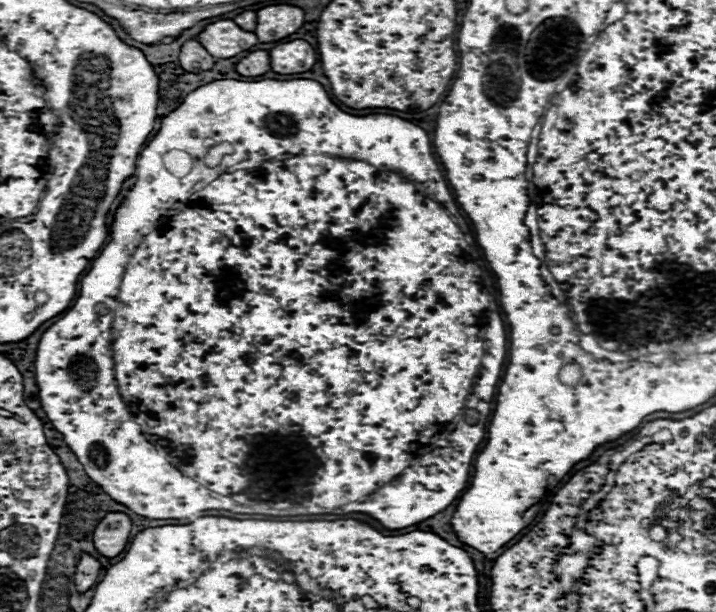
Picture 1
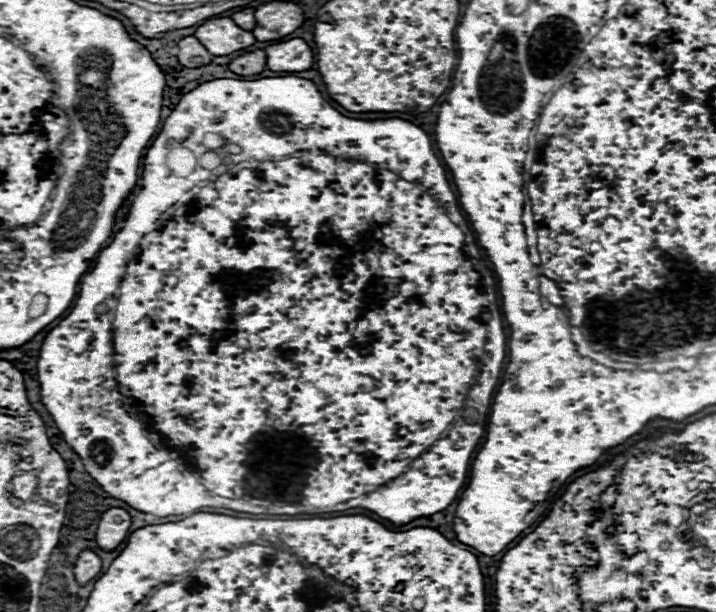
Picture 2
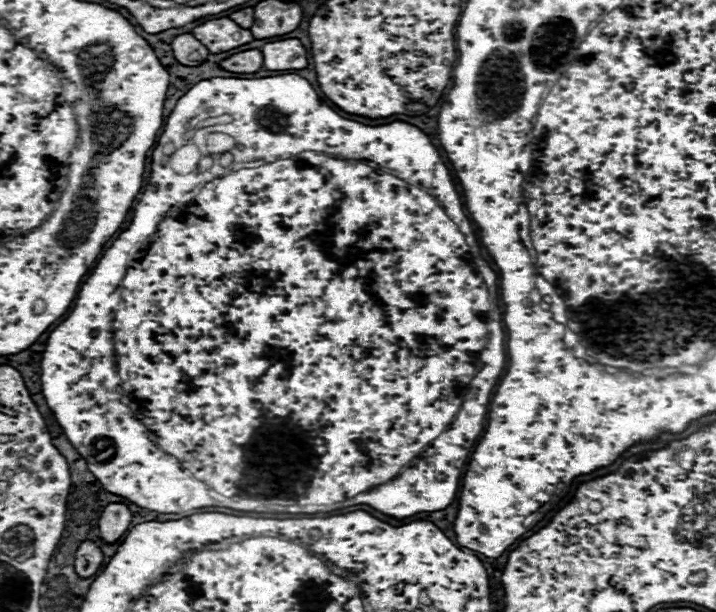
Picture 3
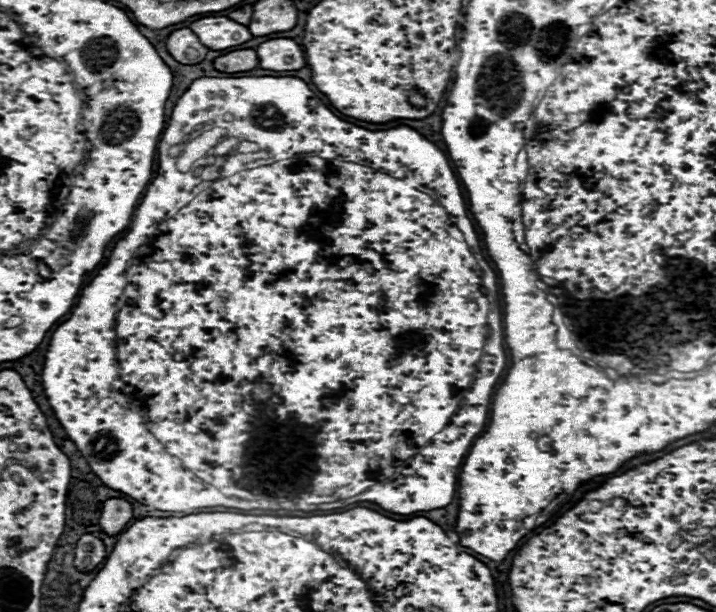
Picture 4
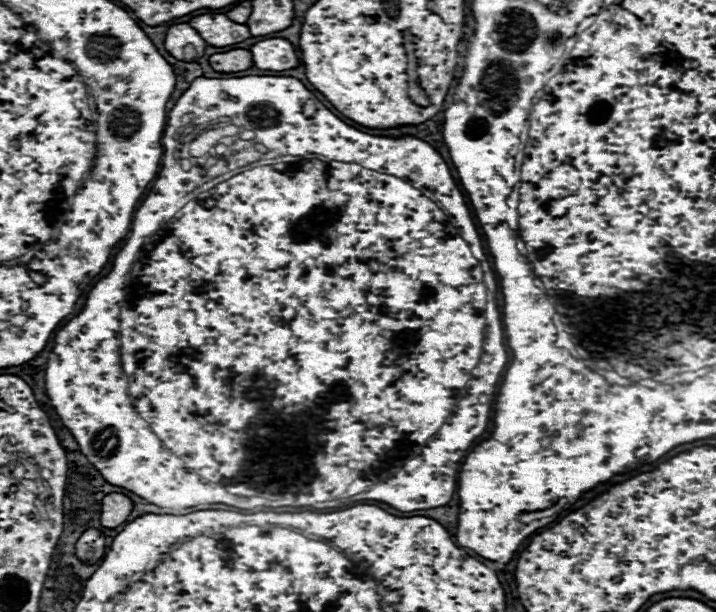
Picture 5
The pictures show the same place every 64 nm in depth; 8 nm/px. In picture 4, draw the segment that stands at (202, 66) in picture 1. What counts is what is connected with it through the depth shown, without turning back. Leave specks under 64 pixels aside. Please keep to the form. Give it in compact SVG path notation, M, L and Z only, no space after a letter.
M190 28L174 30L168 36L166 48L172 54L172 58L178 60L180 64L198 64L208 54L208 48L204 44L200 44L198 36Z

